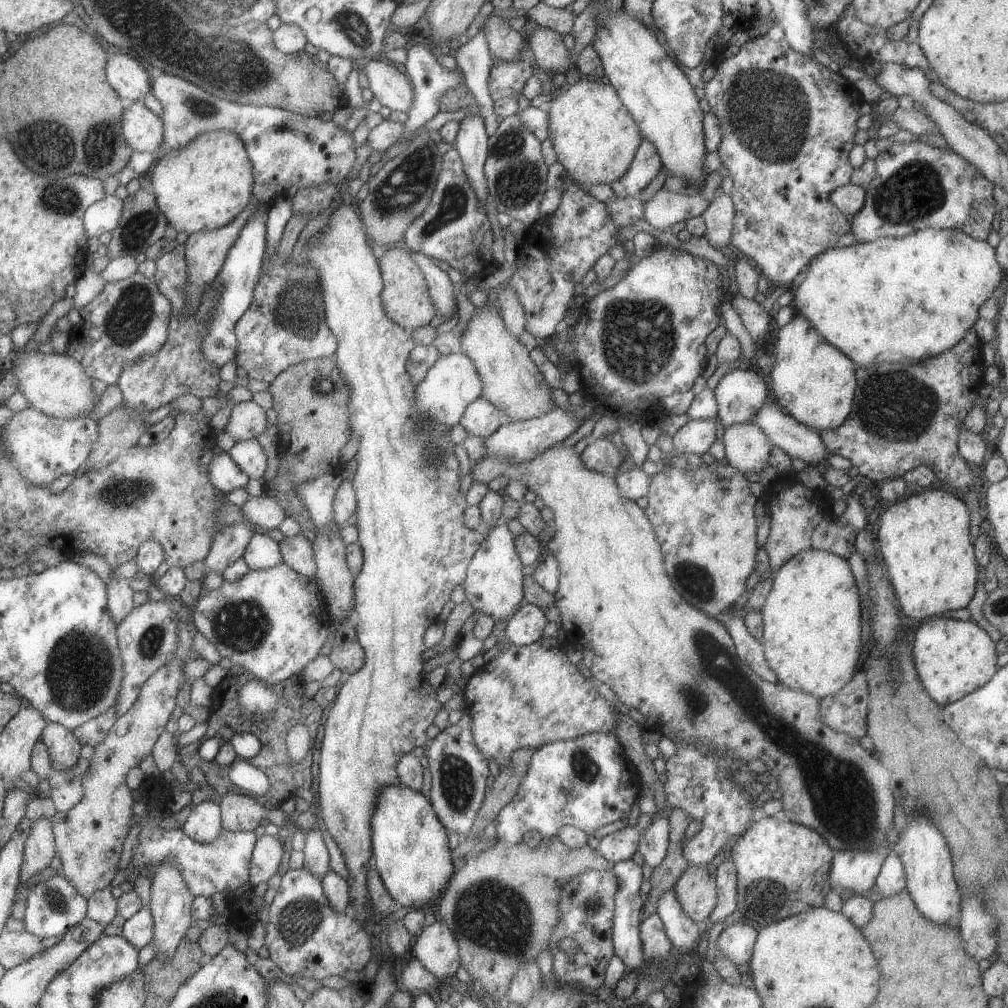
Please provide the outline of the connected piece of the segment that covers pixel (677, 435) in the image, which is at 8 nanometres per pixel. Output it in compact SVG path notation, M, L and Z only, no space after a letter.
M689 419L672 435L674 451L671 455L665 455L665 459L679 452L701 455L715 439L715 419Z

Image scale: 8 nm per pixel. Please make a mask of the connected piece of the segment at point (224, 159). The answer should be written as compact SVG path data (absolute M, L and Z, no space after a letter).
M215 129L192 138L176 151L164 154L151 172L152 193L159 210L176 232L191 233L213 230L225 226L236 217L252 200L253 169L245 147L234 132Z

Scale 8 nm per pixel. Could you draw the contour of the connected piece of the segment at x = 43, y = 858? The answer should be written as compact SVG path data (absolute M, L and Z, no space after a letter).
M50 819L35 820L32 822L29 836L24 842L22 863L18 881L25 884L37 872L49 866L53 856L56 856L54 838L52 835Z

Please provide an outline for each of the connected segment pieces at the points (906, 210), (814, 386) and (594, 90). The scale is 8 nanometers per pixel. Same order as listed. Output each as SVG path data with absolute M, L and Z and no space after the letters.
M920 141L893 144L882 151L875 159L876 175L864 188L863 206L849 218L849 232L857 243L867 243L881 237L899 237L910 235L919 229L953 229L964 232L978 241L985 241L989 234L989 224L995 216L995 202L992 196L973 196L973 178L981 176L981 171L968 163L960 154L948 146L945 149L931 147Z
M797 312L793 314L787 324L777 327L774 348L775 360L770 370L772 387L770 393L773 394L774 401L779 408L785 414L791 415L798 423L804 424L814 431L836 429L847 418L853 404L856 364L823 339L821 334L810 326L809 321Z
M579 79L562 90L556 98L545 104L548 114L548 137L552 140L557 162L561 163L569 178L579 185L610 184L622 178L633 160L637 147L641 144L639 129L621 102L615 89L599 80Z

